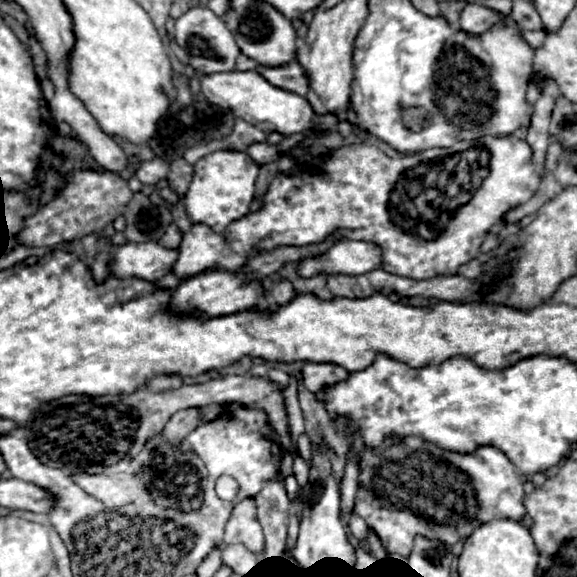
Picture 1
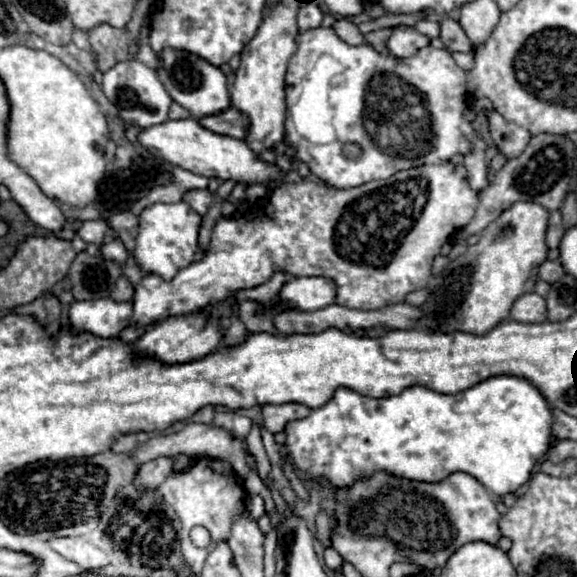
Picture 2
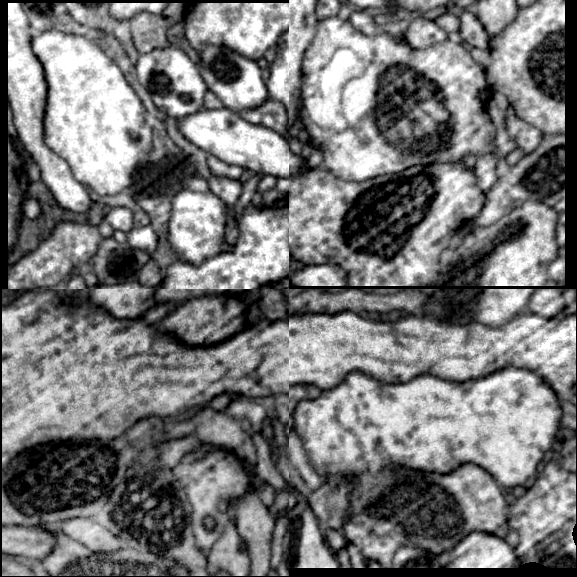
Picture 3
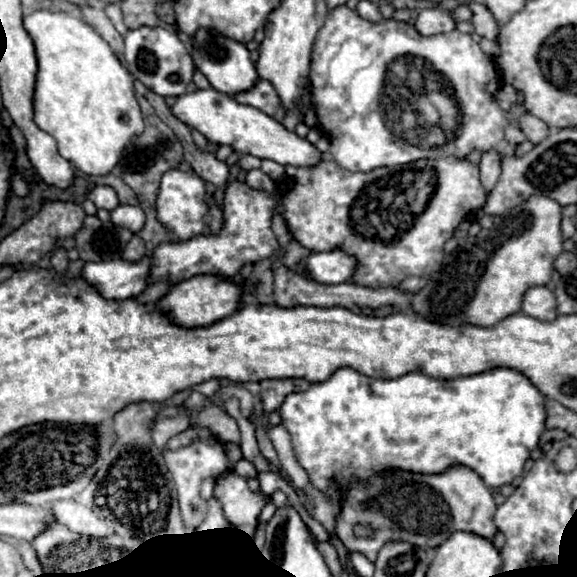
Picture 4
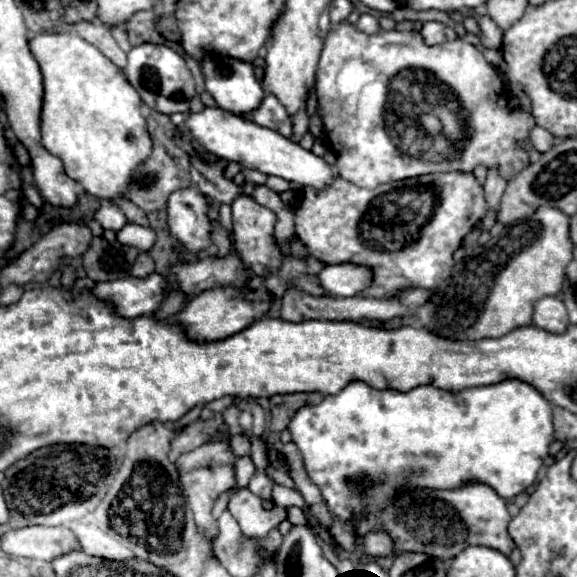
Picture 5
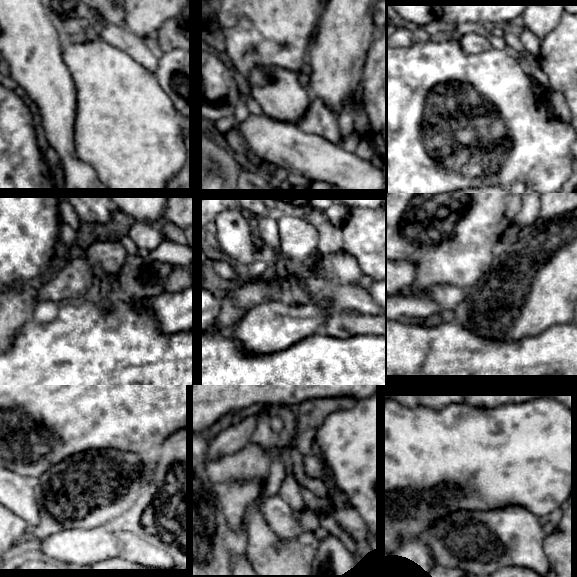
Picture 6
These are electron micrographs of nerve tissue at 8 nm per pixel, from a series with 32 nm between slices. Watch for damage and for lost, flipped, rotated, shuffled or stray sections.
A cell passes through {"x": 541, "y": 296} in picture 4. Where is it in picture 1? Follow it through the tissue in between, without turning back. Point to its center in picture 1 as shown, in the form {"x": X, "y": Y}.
{"x": 576, "y": 292}

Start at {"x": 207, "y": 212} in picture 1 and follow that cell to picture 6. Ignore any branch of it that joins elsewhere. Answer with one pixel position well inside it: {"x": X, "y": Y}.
{"x": 234, "y": 234}

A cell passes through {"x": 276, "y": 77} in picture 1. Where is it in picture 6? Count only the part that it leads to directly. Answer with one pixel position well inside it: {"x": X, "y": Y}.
{"x": 320, "y": 119}

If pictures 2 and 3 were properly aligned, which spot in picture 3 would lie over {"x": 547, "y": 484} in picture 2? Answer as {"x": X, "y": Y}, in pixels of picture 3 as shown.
{"x": 556, "y": 477}

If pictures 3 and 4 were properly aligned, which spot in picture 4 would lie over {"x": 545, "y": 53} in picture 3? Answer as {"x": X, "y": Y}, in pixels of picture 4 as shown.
{"x": 553, "y": 46}

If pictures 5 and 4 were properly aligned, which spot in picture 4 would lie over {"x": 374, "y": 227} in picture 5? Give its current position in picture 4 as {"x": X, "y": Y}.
{"x": 366, "y": 213}

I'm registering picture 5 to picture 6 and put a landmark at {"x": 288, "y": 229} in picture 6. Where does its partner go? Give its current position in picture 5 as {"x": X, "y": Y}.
{"x": 242, "y": 212}

